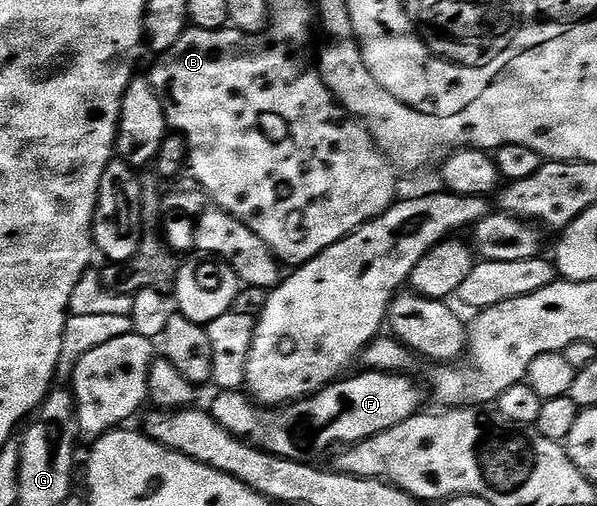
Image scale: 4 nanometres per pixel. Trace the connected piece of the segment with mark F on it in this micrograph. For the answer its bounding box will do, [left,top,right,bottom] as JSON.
[213,368,424,464]

